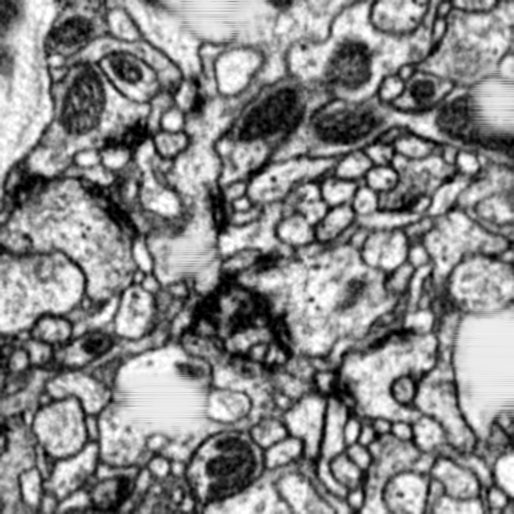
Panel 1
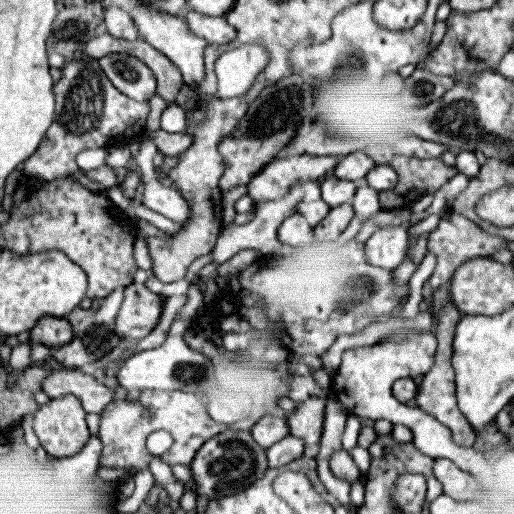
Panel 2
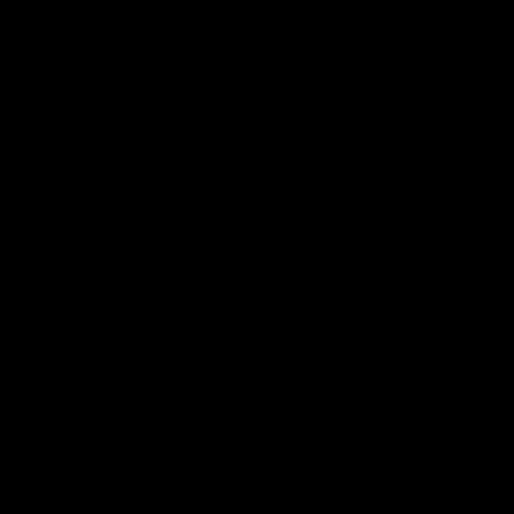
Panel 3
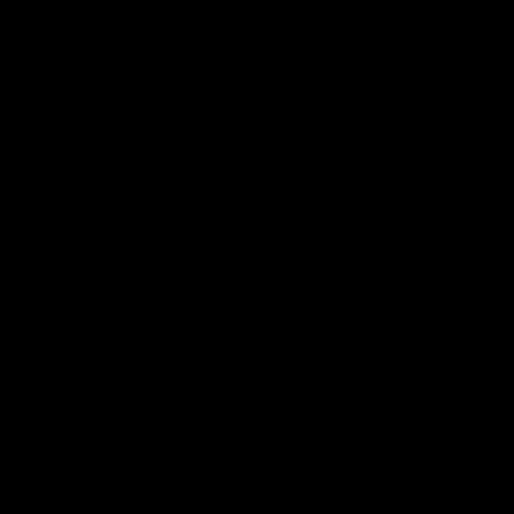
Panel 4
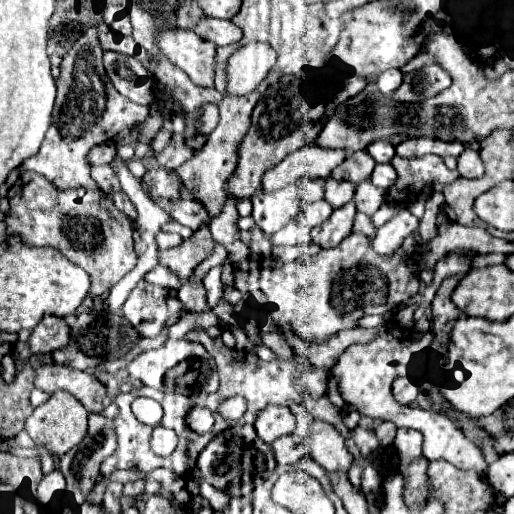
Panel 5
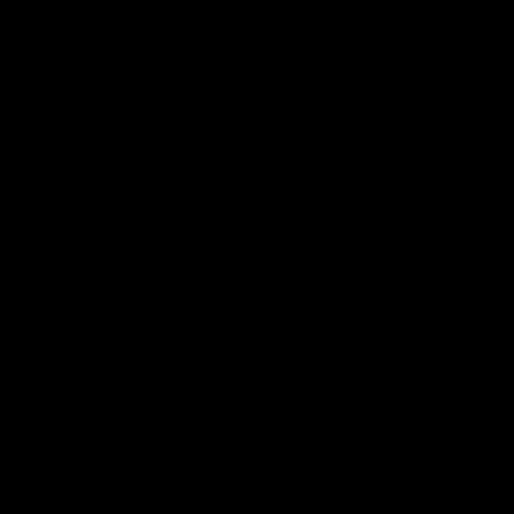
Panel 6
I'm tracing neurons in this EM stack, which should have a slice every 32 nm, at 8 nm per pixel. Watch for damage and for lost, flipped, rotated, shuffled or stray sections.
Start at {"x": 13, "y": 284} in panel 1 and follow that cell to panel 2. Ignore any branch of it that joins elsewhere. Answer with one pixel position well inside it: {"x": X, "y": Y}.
{"x": 25, "y": 287}

